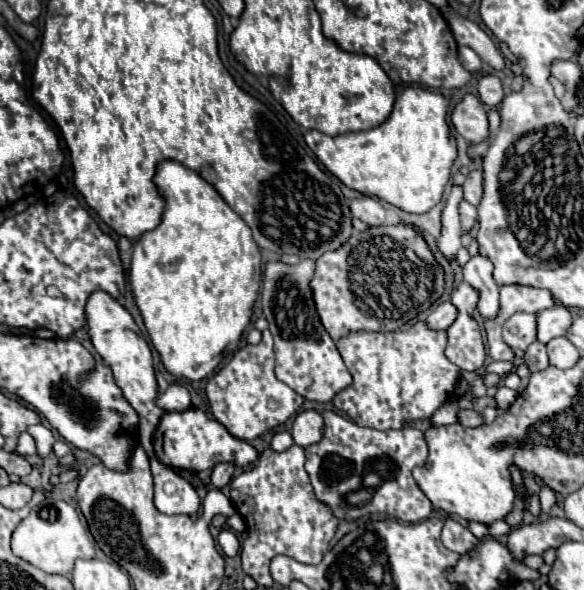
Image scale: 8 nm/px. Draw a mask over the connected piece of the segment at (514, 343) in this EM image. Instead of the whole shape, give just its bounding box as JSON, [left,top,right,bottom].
[502,313,536,351]

